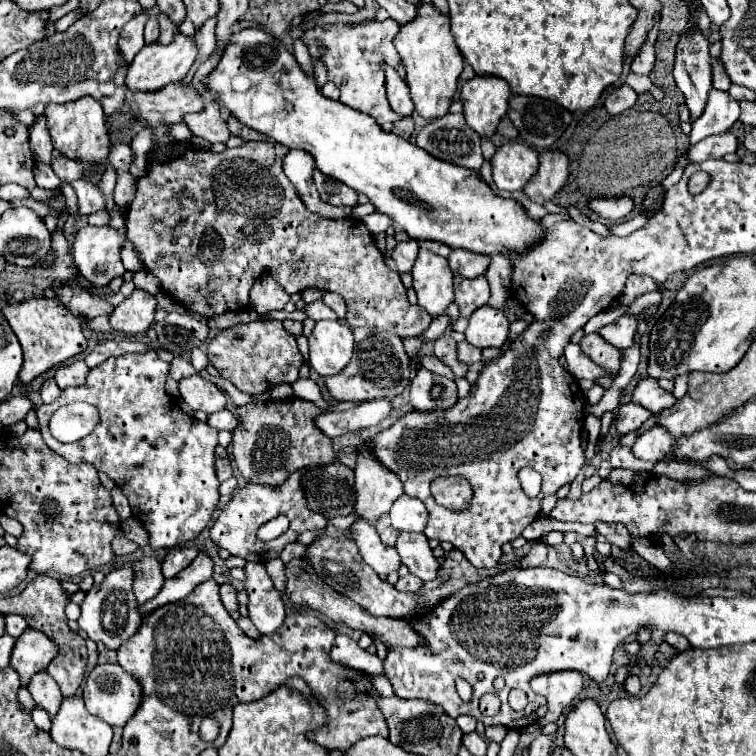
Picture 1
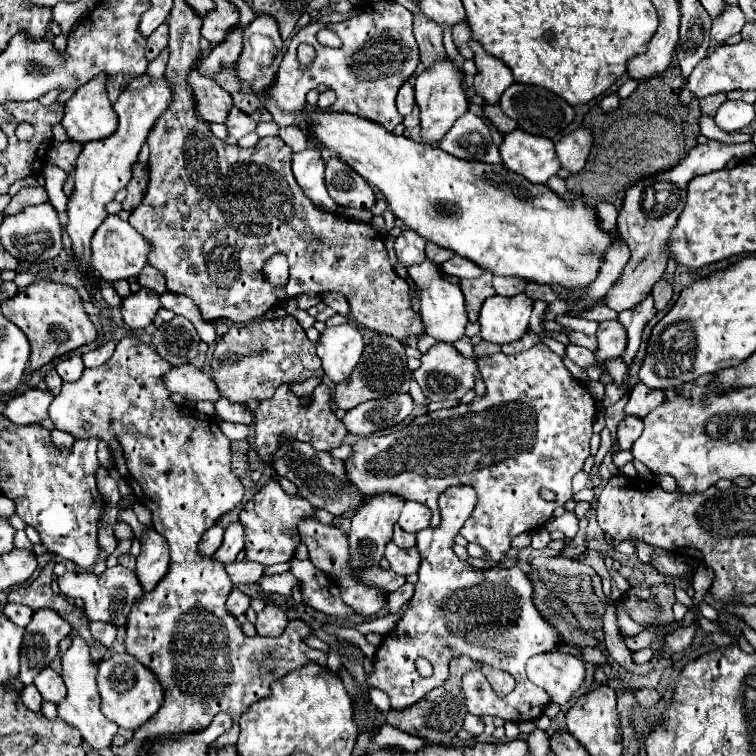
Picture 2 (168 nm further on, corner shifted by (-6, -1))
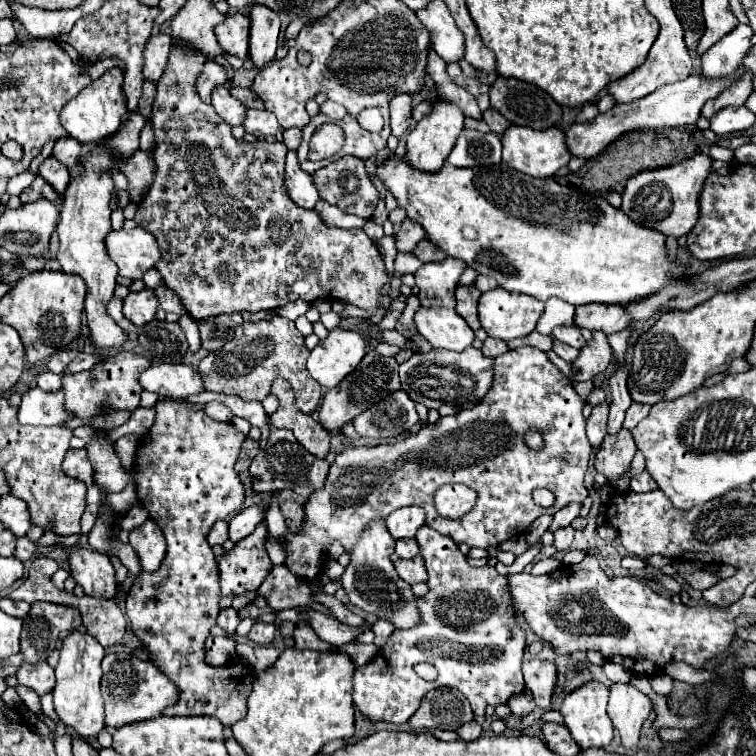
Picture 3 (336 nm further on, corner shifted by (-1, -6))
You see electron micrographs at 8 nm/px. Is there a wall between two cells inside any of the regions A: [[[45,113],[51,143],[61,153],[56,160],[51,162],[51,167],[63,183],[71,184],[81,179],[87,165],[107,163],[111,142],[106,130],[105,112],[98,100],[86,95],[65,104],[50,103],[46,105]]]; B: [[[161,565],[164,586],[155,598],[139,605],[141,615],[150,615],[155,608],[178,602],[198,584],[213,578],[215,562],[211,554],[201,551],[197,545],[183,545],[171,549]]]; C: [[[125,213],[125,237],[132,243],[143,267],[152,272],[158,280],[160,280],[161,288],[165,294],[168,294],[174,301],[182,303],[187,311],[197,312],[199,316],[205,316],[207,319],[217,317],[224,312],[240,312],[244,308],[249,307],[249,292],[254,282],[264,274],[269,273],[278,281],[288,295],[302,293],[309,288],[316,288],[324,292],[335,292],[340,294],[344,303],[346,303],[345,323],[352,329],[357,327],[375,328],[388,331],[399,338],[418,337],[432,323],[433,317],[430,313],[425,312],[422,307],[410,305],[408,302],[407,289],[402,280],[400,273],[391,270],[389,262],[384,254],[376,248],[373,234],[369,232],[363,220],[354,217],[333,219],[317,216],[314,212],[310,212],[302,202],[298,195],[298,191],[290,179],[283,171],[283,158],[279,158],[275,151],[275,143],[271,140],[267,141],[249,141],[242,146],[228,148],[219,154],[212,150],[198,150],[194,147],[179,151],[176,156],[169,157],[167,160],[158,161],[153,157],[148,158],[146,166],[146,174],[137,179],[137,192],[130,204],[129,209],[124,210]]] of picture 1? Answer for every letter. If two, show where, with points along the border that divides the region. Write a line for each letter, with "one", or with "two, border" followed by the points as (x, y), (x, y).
A: two, border (61, 155), (79, 159), (87, 164)
B: two, border (201, 551), (175, 575), (165, 579)
C: one

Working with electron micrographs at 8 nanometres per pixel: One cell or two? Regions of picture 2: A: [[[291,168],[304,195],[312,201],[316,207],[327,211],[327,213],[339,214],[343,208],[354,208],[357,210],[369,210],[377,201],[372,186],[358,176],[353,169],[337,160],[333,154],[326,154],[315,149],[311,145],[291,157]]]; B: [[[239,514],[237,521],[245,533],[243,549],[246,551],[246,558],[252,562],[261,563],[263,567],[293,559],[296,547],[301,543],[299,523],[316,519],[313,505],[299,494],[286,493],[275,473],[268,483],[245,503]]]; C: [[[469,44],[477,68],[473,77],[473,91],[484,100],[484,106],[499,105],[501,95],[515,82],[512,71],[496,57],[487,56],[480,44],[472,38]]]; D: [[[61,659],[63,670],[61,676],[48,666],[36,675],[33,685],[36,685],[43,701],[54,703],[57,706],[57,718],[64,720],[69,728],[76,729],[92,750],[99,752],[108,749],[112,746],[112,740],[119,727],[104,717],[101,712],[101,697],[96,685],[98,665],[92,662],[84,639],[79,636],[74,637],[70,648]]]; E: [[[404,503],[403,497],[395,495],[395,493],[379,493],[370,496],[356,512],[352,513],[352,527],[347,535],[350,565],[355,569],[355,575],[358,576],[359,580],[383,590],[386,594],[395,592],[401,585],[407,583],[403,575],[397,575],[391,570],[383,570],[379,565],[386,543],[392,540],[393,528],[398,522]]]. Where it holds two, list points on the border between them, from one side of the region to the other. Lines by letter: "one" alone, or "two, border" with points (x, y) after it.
A: two, border (324, 155), (325, 188), (329, 196), (339, 206), (343, 207)
B: one
C: one
D: two, border (61, 676), (66, 687), (66, 694), (56, 705)
E: one

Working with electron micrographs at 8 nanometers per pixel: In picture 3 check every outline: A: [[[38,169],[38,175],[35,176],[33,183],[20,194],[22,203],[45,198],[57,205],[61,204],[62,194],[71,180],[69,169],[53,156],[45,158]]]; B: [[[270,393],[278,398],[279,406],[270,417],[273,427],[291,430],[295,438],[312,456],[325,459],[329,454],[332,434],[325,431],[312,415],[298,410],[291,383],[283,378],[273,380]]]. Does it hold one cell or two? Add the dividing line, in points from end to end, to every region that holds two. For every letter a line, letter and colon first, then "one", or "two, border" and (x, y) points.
A: two, border (38, 175), (43, 177), (61, 195)
B: one

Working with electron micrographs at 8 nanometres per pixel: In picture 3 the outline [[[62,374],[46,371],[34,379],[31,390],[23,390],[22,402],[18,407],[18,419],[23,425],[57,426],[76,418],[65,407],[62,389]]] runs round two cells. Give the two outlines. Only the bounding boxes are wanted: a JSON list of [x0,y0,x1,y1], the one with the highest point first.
[[34,371,62,392],[18,386,76,427]]

